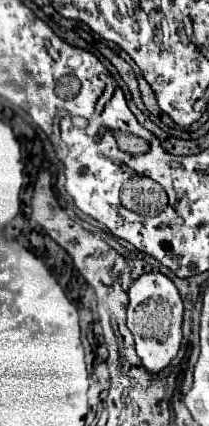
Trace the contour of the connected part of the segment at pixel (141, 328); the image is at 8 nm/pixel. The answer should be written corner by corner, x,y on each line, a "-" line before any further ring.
148,272
134,280
134,284
128,290
128,328
134,334
136,354
142,360
142,366
152,374
158,376
162,370
170,366
170,362
176,358
182,342
182,298
178,294
178,288
174,282
160,274
160,272

